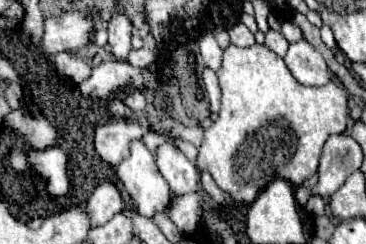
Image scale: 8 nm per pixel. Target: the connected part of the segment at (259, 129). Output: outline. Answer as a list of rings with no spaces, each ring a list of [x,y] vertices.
[[[230,44],[222,54],[222,66],[216,76],[222,90],[222,106],[218,118],[212,122],[210,128],[204,130],[196,164],[200,170],[208,170],[216,184],[224,192],[228,192],[234,202],[250,204],[274,178],[284,178],[294,186],[304,184],[312,174],[316,174],[324,142],[332,134],[342,134],[346,130],[346,90],[336,86],[334,82],[312,88],[302,86],[294,80],[284,60],[264,44],[254,44],[250,48]]]

